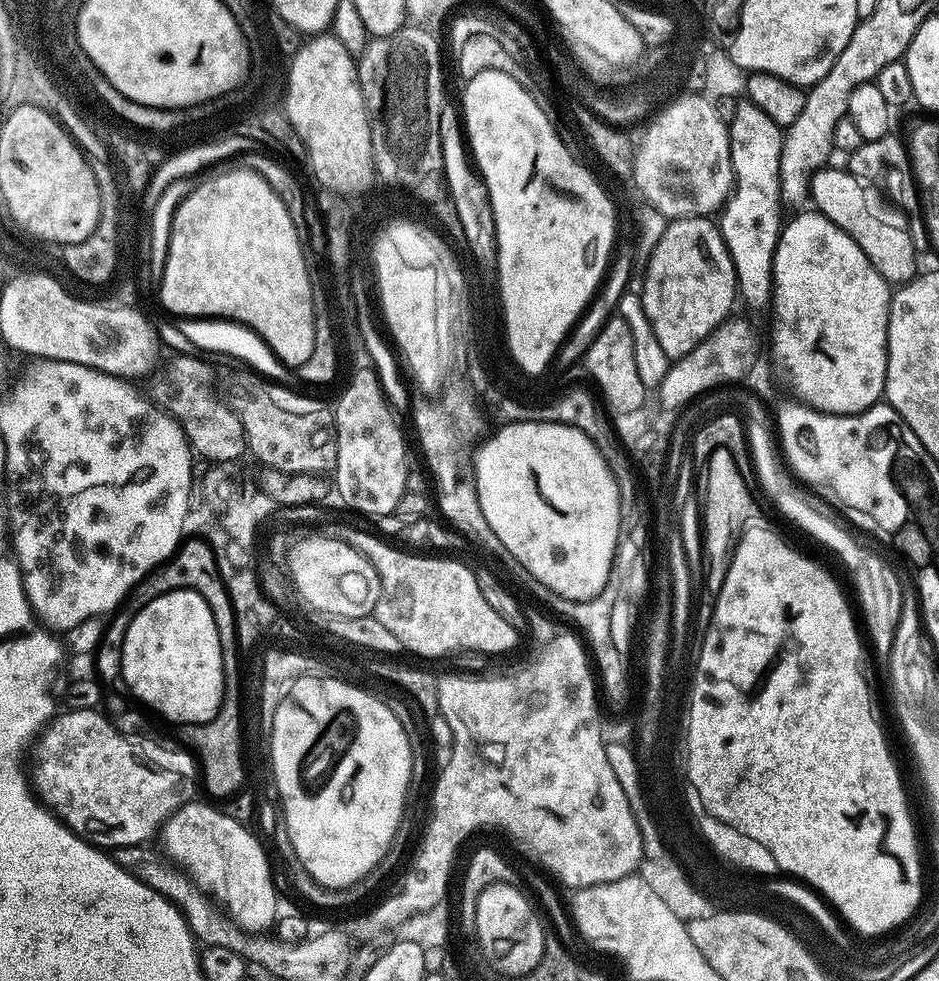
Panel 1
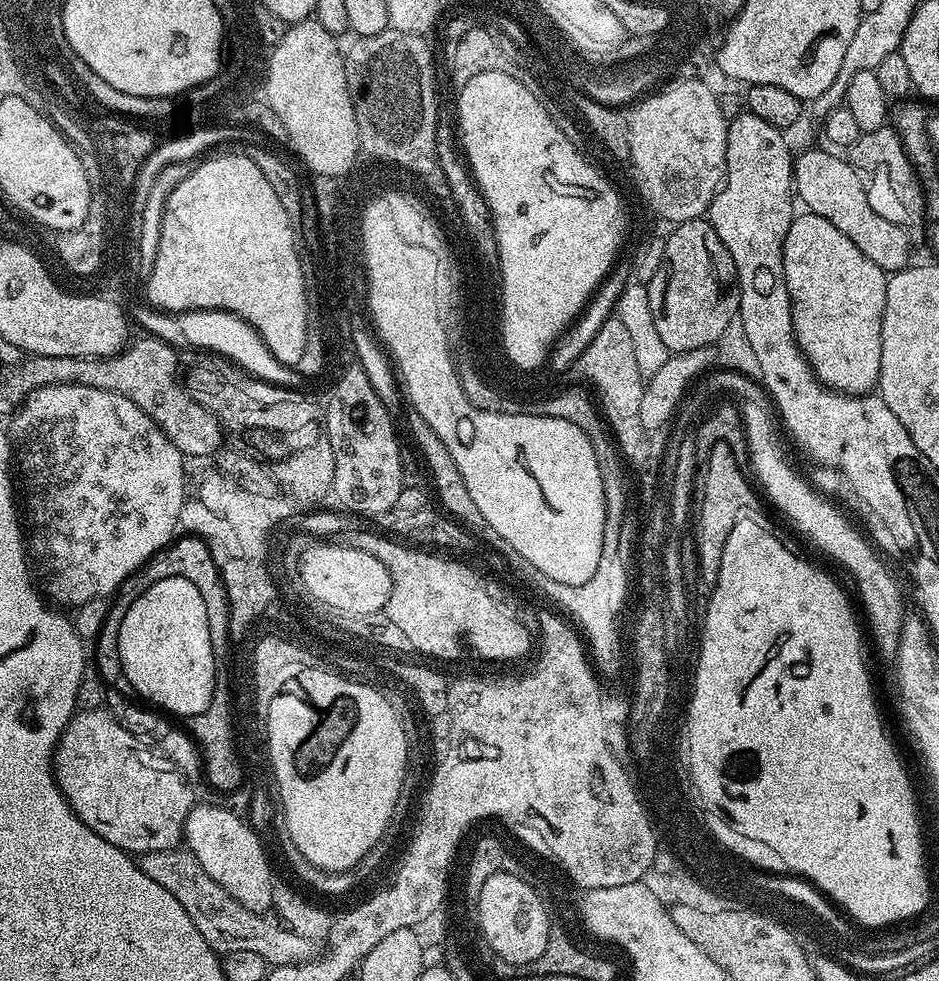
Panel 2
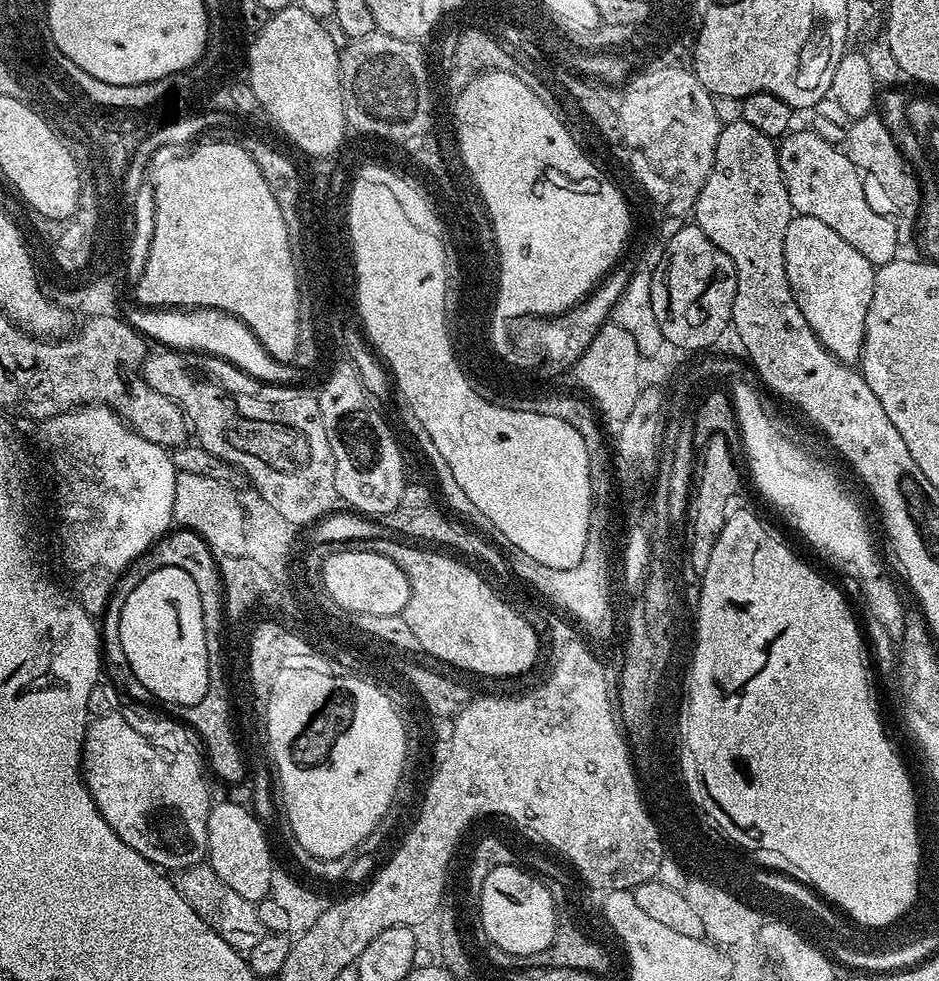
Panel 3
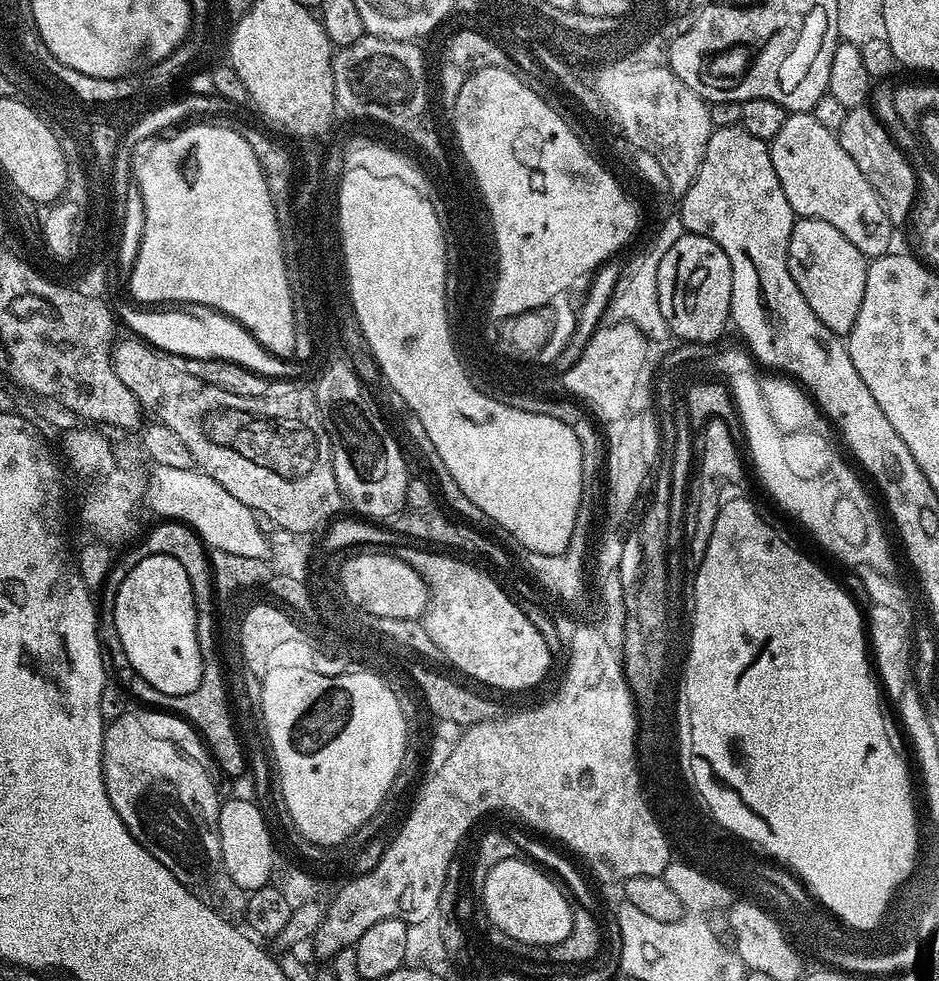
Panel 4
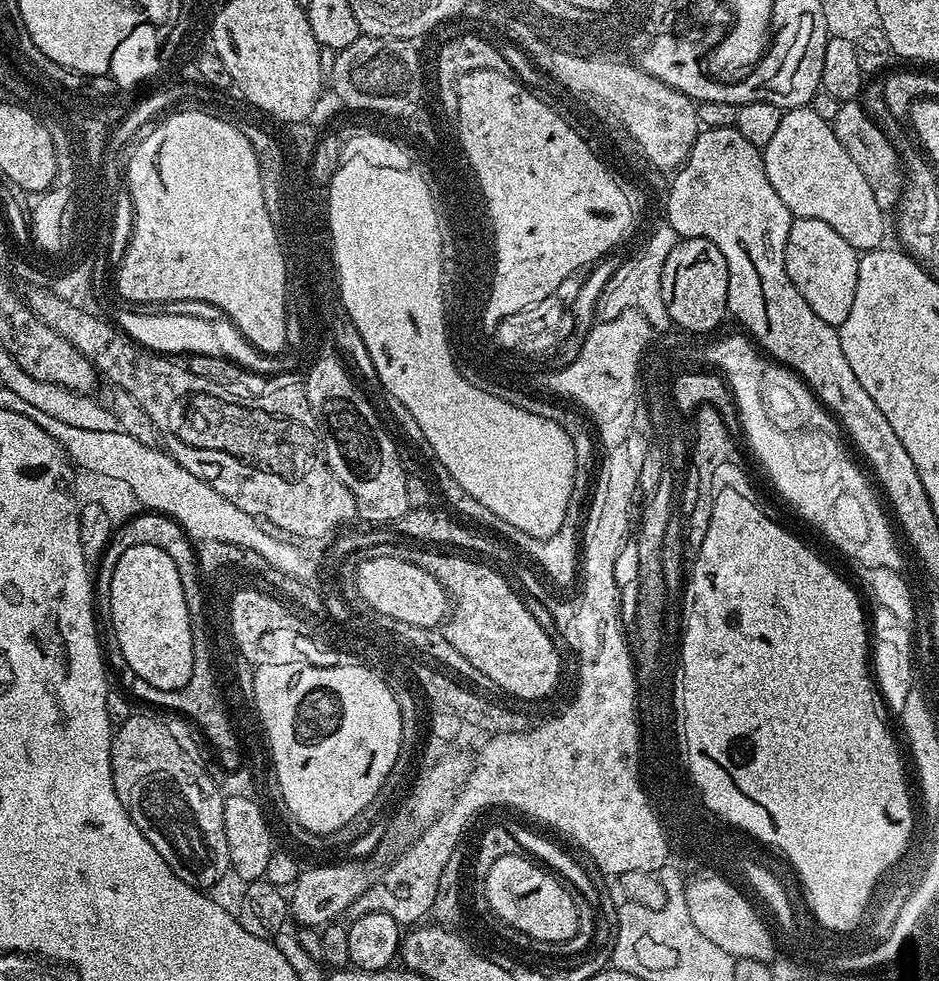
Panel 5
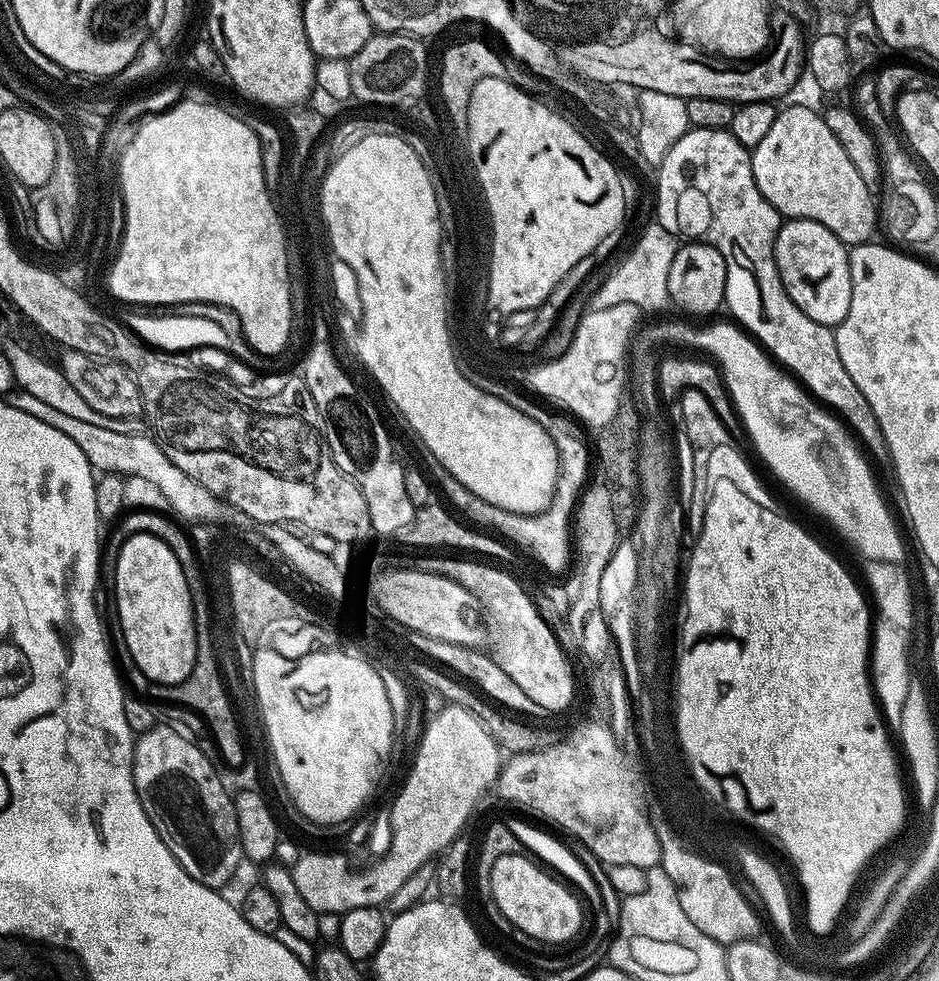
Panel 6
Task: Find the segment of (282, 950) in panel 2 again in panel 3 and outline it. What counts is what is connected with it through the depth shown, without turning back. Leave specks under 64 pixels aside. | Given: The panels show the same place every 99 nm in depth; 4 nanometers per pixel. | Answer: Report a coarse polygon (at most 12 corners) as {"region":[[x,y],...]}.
{"region":[[211,865],[179,869],[172,881],[194,912],[236,951],[266,931],[256,904]]}

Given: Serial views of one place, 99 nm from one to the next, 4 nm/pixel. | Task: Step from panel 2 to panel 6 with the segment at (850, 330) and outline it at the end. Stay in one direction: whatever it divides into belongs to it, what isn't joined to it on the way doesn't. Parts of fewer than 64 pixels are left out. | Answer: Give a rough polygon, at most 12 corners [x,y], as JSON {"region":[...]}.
{"region":[[813,220],[781,223],[776,269],[814,322],[850,310],[849,249]]}

